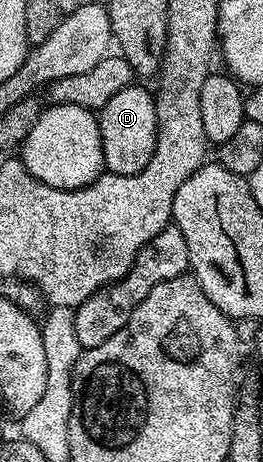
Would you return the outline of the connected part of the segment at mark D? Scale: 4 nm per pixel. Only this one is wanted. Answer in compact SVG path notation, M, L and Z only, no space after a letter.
M131 84L120 88L120 92L116 92L116 96L112 96L112 100L108 100L108 104L104 104L104 108L96 114L100 128L100 144L104 148L104 167L109 173L120 176L132 176L144 172L144 168L148 168L148 160L152 160L158 139L154 94L138 85Z

